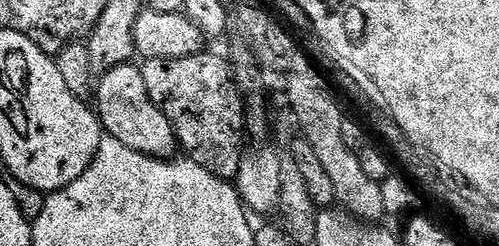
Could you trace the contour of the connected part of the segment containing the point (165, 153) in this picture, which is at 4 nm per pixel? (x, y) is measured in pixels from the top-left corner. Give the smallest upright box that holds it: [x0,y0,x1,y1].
[94,65,178,159]

